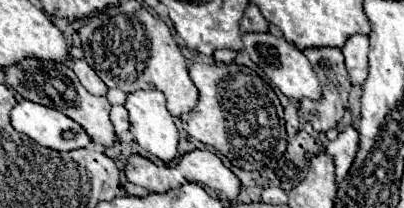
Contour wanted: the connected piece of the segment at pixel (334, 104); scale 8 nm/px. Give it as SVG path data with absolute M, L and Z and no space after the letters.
M314 48L314 50L306 50L304 52L306 58L310 60L312 68L316 70L320 84L322 84L322 100L314 102L314 100L302 100L300 102L300 112L304 116L304 120L318 132L326 132L330 128L336 128L338 122L344 118L346 108L348 108L348 92L350 92L350 76L344 68L344 56L338 48Z

